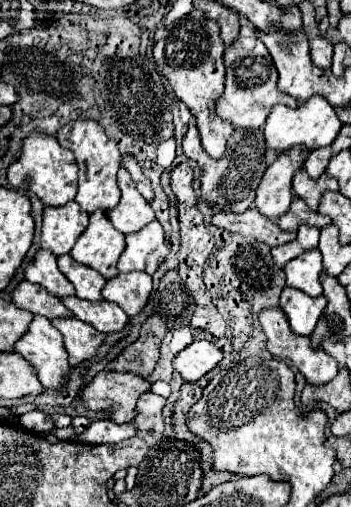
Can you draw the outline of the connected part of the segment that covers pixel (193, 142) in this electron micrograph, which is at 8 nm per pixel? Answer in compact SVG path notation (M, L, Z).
M195 119L189 121L189 129L183 137L183 153L185 157L197 161L201 167L201 199L205 203L221 203L221 199L243 199L243 197L255 197L255 189L267 169L265 163L265 141L263 141L263 131L249 131L249 129L235 129L225 155L215 161L209 155L205 155L199 133L195 127Z

